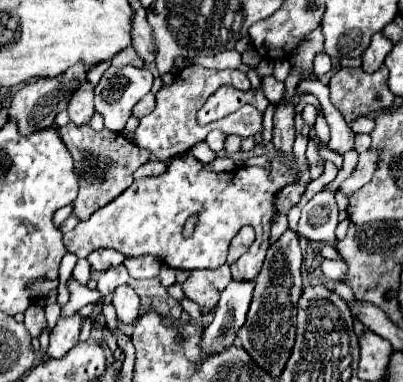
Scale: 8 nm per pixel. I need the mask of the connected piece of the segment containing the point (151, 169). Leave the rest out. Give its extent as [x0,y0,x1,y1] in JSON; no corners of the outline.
[133,161,167,179]

